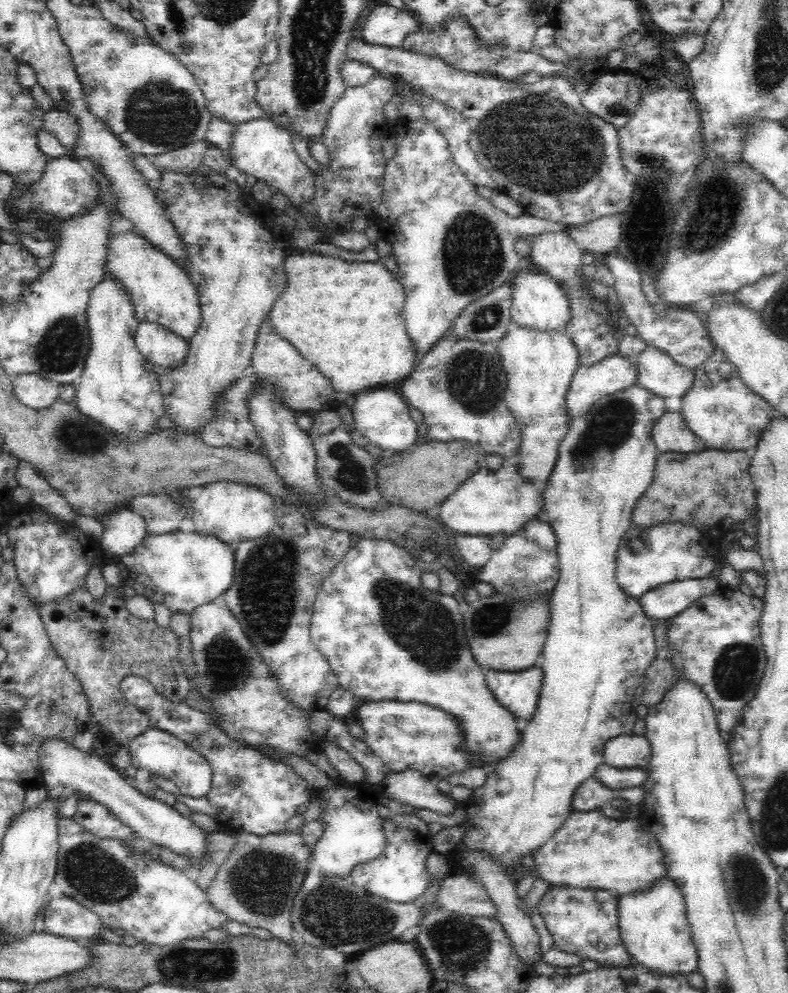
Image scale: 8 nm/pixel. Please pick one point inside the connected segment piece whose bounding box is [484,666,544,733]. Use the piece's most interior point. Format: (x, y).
(518, 692)

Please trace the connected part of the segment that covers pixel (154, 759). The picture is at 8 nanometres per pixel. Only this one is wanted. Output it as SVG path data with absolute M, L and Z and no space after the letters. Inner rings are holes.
M146 728L130 742L129 752L132 765L139 769L146 768L151 774L160 774L171 779L184 796L203 797L211 789L213 772L205 757L159 728Z

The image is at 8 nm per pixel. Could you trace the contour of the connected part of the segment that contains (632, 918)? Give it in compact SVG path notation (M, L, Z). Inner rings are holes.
M666 874L649 888L617 896L619 933L633 962L662 974L684 974L697 970L698 956L687 922L680 889Z

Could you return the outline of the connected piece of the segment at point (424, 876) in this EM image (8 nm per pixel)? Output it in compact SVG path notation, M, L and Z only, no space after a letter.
M415 814L396 815L382 824L386 846L382 854L366 864L356 867L350 876L355 886L390 903L405 904L416 901L428 887L430 874L426 869L426 855L433 852L432 836L428 824Z

